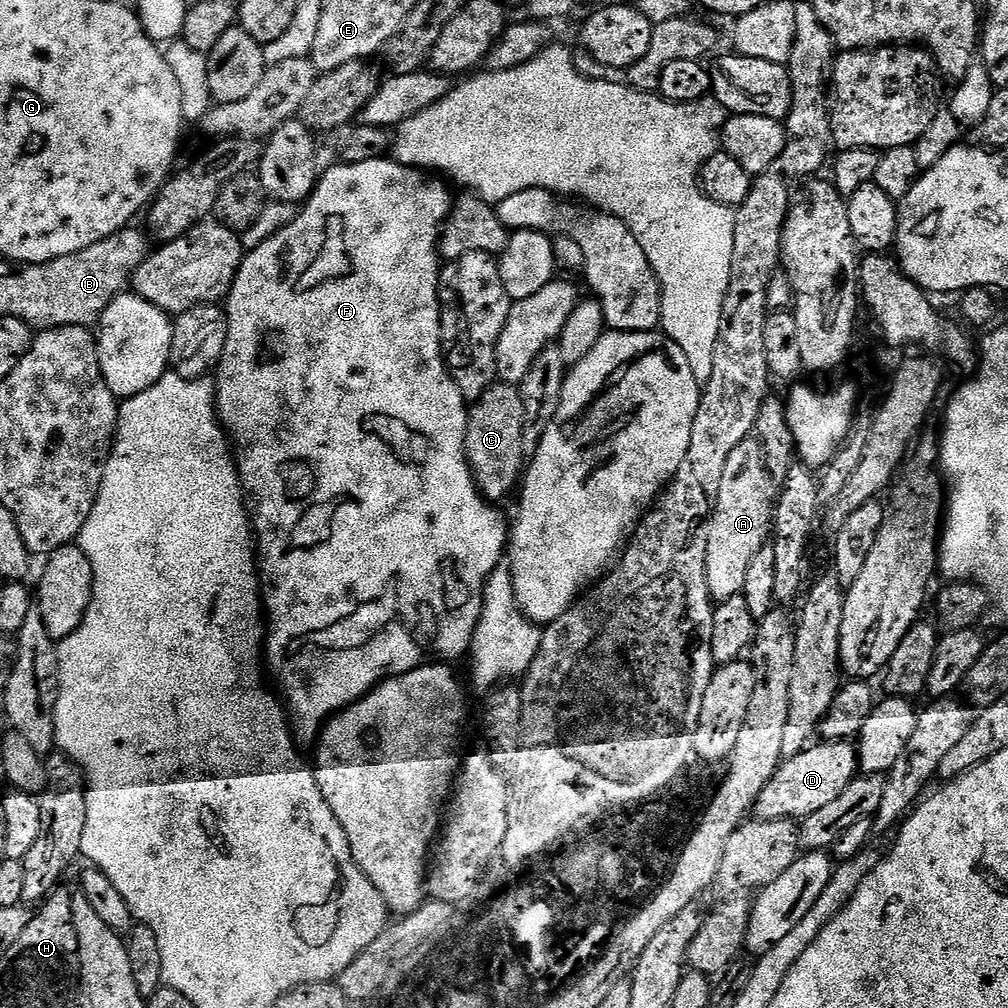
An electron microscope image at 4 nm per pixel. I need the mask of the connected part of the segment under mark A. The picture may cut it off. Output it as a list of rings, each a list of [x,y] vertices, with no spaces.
[[[749,438],[734,446],[726,470],[722,470],[722,486],[718,486],[706,542],[705,582],[713,601],[721,602],[743,593],[750,562],[769,543],[772,535],[772,513],[777,495],[778,488],[766,470],[766,458],[759,440]]]

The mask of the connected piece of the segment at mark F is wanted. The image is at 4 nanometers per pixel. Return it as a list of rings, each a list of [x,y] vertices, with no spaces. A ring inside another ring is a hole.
[[[381,158],[381,159],[377,159],[377,160],[372,160],[372,161],[368,161],[368,162],[362,162],[362,163],[361,163],[361,164],[356,164],[356,165],[350,165],[350,164],[344,164],[344,163],[342,163],[342,162],[340,162],[340,163],[337,163],[337,165],[338,165],[338,166],[337,166],[337,168],[332,168],[332,169],[330,169],[330,170],[329,170],[329,172],[328,172],[328,173],[326,173],[326,174],[325,174],[325,176],[324,176],[324,173],[323,173],[323,175],[321,175],[321,176],[320,176],[320,177],[319,177],[319,179],[317,179],[317,182],[316,182],[316,188],[315,188],[315,190],[314,190],[314,191],[312,191],[312,194],[311,194],[311,197],[310,197],[310,199],[309,199],[309,200],[308,200],[308,201],[307,201],[307,203],[305,203],[305,204],[304,204],[304,205],[303,205],[303,207],[301,207],[301,208],[300,208],[300,209],[299,209],[299,212],[300,212],[300,211],[301,211],[301,212],[300,212],[300,216],[296,216],[296,217],[294,217],[294,218],[293,218],[293,220],[292,220],[292,221],[290,221],[290,222],[289,222],[289,224],[288,224],[288,225],[286,225],[286,226],[285,226],[285,228],[284,228],[284,229],[282,229],[282,230],[281,230],[281,232],[276,232],[276,233],[274,233],[274,234],[273,234],[273,236],[272,236],[272,237],[270,237],[270,238],[269,238],[269,240],[264,240],[264,241],[262,241],[262,242],[261,242],[261,244],[260,244],[260,245],[258,245],[258,246],[257,246],[257,248],[256,248],[256,249],[254,249],[254,250],[253,250],[253,252],[252,252],[252,249],[251,249],[251,251],[249,251],[249,252],[248,252],[248,253],[247,253],[247,255],[245,255],[245,258],[244,258],[244,260],[243,260],[243,262],[241,262],[241,264],[240,264],[240,269],[239,269],[239,270],[238,270],[238,274],[237,274],[237,275],[236,275],[236,281],[234,281],[234,282],[233,282],[233,284],[232,284],[232,290],[231,290],[231,292],[229,292],[229,293],[228,293],[228,298],[227,298],[227,301],[226,301],[226,319],[227,319],[227,322],[228,322],[228,333],[227,333],[227,334],[226,334],[226,346],[225,346],[225,347],[224,347],[224,353],[223,353],[223,354],[222,354],[222,358],[221,358],[221,359],[220,359],[220,363],[219,363],[219,365],[218,365],[218,371],[217,371],[217,372],[216,372],[216,373],[215,373],[215,376],[214,376],[214,383],[215,383],[215,386],[216,386],[216,403],[217,403],[217,405],[218,405],[218,419],[219,419],[219,421],[220,421],[220,423],[221,423],[221,425],[223,425],[223,427],[224,427],[224,428],[225,428],[225,429],[226,429],[226,432],[227,432],[227,435],[228,435],[228,436],[229,436],[229,437],[230,437],[230,440],[231,440],[231,443],[232,443],[232,444],[233,444],[233,445],[234,445],[234,459],[235,459],[235,461],[236,461],[236,470],[237,470],[237,472],[239,472],[239,473],[240,473],[240,487],[241,487],[241,488],[243,488],[243,490],[244,490],[244,494],[245,494],[245,497],[246,497],[246,504],[247,504],[247,507],[248,507],[248,508],[249,508],[249,509],[250,509],[250,524],[251,524],[251,527],[252,527],[252,528],[253,528],[253,529],[254,529],[254,536],[255,536],[255,539],[256,539],[256,540],[257,540],[257,541],[258,541],[258,579],[259,579],[259,581],[260,581],[260,583],[261,583],[261,585],[262,585],[262,608],[263,608],[263,611],[264,611],[264,612],[265,612],[265,613],[266,613],[266,664],[267,664],[267,667],[268,667],[268,664],[269,664],[269,666],[270,666],[270,667],[272,667],[272,672],[273,672],[273,674],[274,674],[274,675],[276,675],[276,684],[277,684],[277,686],[278,686],[278,687],[280,687],[280,692],[281,692],[281,693],[280,693],[280,692],[279,692],[279,695],[280,695],[280,696],[281,696],[281,697],[282,697],[282,704],[283,704],[283,707],[284,707],[284,708],[285,708],[285,709],[286,709],[286,716],[287,716],[287,719],[288,719],[288,720],[289,720],[289,721],[290,721],[290,728],[291,728],[291,731],[292,731],[292,732],[293,732],[293,733],[294,733],[294,736],[295,736],[295,732],[296,732],[296,736],[297,736],[297,738],[298,738],[298,739],[300,739],[300,740],[312,740],[312,741],[315,741],[315,740],[316,740],[316,739],[317,739],[317,737],[319,737],[319,735],[320,735],[320,733],[321,733],[321,731],[322,731],[322,729],[323,729],[323,727],[324,727],[324,725],[325,725],[325,723],[326,723],[326,721],[327,721],[327,720],[328,720],[328,719],[329,719],[329,718],[331,718],[331,717],[333,717],[333,716],[335,716],[335,715],[336,715],[336,713],[338,713],[338,712],[342,712],[342,711],[344,711],[344,709],[345,709],[345,708],[347,708],[347,707],[348,707],[348,705],[349,705],[349,704],[355,704],[355,703],[356,703],[356,701],[357,701],[357,700],[359,700],[359,699],[360,699],[360,697],[361,697],[361,696],[367,696],[367,695],[368,695],[368,693],[369,693],[369,692],[371,692],[371,691],[372,691],[372,689],[373,689],[373,688],[375,688],[375,687],[376,687],[376,685],[377,685],[377,684],[379,684],[379,683],[381,683],[381,682],[383,682],[383,681],[385,681],[385,680],[387,680],[387,679],[389,679],[389,678],[391,678],[391,677],[393,677],[393,676],[402,676],[402,675],[404,675],[404,673],[405,673],[405,672],[413,672],[413,670],[415,670],[415,669],[416,669],[416,668],[419,668],[419,667],[421,667],[421,665],[423,665],[423,664],[424,664],[424,663],[425,663],[425,660],[426,660],[426,658],[427,658],[427,659],[428,659],[428,660],[429,660],[429,661],[432,661],[432,662],[452,662],[452,661],[448,661],[448,660],[456,660],[456,659],[458,659],[458,658],[459,658],[459,656],[460,656],[460,655],[462,655],[462,654],[463,654],[463,652],[464,652],[464,655],[465,655],[465,653],[467,653],[467,652],[468,652],[468,651],[469,651],[469,649],[471,649],[471,647],[472,647],[472,639],[473,639],[473,638],[474,638],[474,634],[475,634],[475,633],[476,633],[476,627],[477,627],[477,626],[478,626],[478,622],[479,622],[479,621],[480,621],[480,615],[481,615],[481,614],[482,614],[482,606],[483,606],[483,605],[484,605],[484,586],[485,586],[485,583],[486,583],[486,581],[487,581],[487,579],[488,579],[488,575],[490,575],[490,574],[491,574],[491,572],[493,572],[493,570],[494,570],[494,569],[496,569],[496,567],[498,567],[498,566],[499,566],[499,564],[501,564],[501,563],[502,563],[502,561],[503,561],[503,560],[504,560],[504,559],[505,559],[505,556],[506,556],[506,549],[507,549],[507,548],[508,548],[508,547],[509,547],[509,544],[510,544],[510,524],[509,524],[509,521],[507,521],[507,522],[506,522],[506,521],[504,521],[504,520],[503,520],[503,518],[502,518],[502,517],[500,517],[500,512],[499,512],[499,510],[498,510],[498,509],[496,509],[496,508],[499,508],[499,507],[496,507],[496,506],[493,506],[493,505],[492,505],[492,504],[491,504],[491,503],[489,503],[489,501],[487,501],[487,500],[485,500],[485,499],[484,499],[484,498],[483,498],[483,497],[482,497],[482,496],[480,496],[480,494],[479,494],[479,489],[478,489],[478,488],[476,488],[476,486],[475,486],[475,481],[474,481],[474,480],[473,480],[473,478],[472,478],[472,472],[471,472],[471,468],[470,468],[470,467],[469,467],[469,465],[468,465],[468,455],[467,455],[467,454],[465,454],[465,452],[464,452],[464,431],[465,431],[465,430],[466,430],[466,426],[467,426],[467,425],[468,425],[468,417],[467,417],[467,415],[466,415],[466,401],[465,401],[465,399],[464,399],[464,395],[463,395],[463,394],[461,394],[461,393],[460,393],[460,391],[459,391],[459,390],[458,390],[458,386],[457,386],[457,385],[456,385],[456,383],[454,383],[454,381],[453,381],[453,380],[452,380],[452,378],[451,378],[451,376],[449,376],[449,375],[448,375],[448,373],[447,373],[447,371],[446,371],[446,369],[445,369],[445,367],[444,367],[444,353],[443,353],[443,352],[441,352],[441,350],[440,350],[440,298],[439,298],[439,295],[438,295],[438,293],[439,293],[439,291],[440,291],[440,269],[441,269],[441,267],[442,267],[442,264],[441,264],[441,261],[440,261],[440,260],[439,260],[439,259],[438,259],[438,229],[439,229],[439,228],[440,228],[440,227],[441,227],[441,225],[443,225],[443,223],[444,223],[444,221],[445,221],[445,220],[447,220],[447,219],[448,219],[448,214],[449,214],[449,212],[451,212],[451,211],[452,211],[452,206],[453,206],[453,203],[454,203],[454,200],[453,200],[453,197],[451,197],[451,198],[450,198],[450,197],[448,197],[448,192],[447,192],[447,190],[446,190],[446,189],[444,189],[444,188],[443,188],[443,186],[442,186],[442,185],[440,185],[440,184],[431,184],[431,182],[430,182],[430,181],[428,181],[428,180],[423,180],[423,178],[422,178],[422,177],[420,177],[420,175],[421,175],[421,173],[420,173],[420,172],[419,172],[419,171],[416,171],[416,170],[413,170],[413,169],[410,169],[410,168],[406,168],[406,167],[404,167],[404,165],[402,165],[402,164],[398,164],[398,163],[396,163],[396,161],[395,161],[395,160],[393,160],[393,159],[391,159],[391,158]]]

